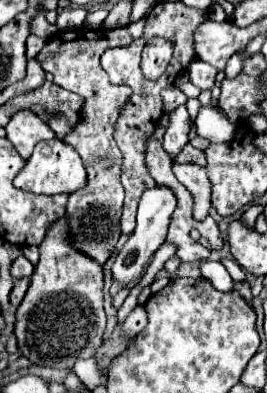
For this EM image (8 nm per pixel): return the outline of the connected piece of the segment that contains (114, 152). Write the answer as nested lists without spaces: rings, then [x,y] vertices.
[[[145,21],[129,23],[127,27],[119,29],[79,29],[79,31],[61,31],[55,33],[45,47],[37,53],[37,61],[45,71],[49,71],[55,77],[55,83],[79,93],[85,97],[83,109],[79,111],[79,123],[63,137],[63,141],[75,145],[79,149],[79,155],[83,159],[83,165],[87,169],[87,185],[79,191],[73,191],[69,195],[67,203],[67,215],[69,215],[69,229],[71,229],[71,241],[75,249],[81,253],[87,253],[97,263],[105,263],[111,251],[115,249],[115,243],[119,239],[119,217],[123,207],[125,189],[119,181],[121,177],[121,151],[115,145],[113,133],[115,123],[119,119],[119,113],[127,101],[125,93],[121,89],[111,89],[111,83],[105,77],[105,71],[99,65],[99,57],[109,47],[127,45],[143,35]]]

